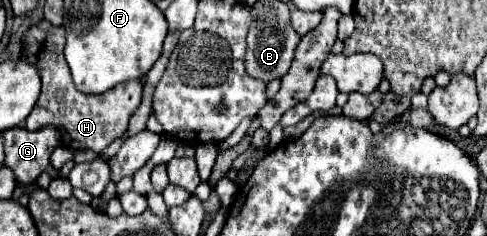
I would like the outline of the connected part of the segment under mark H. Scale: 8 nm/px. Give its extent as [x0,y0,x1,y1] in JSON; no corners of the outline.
[23,21,143,151]

